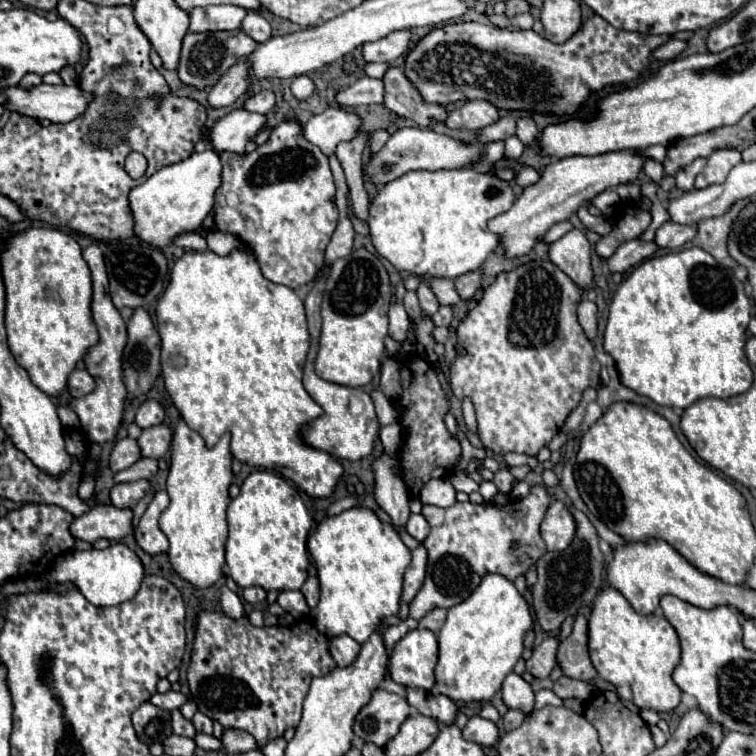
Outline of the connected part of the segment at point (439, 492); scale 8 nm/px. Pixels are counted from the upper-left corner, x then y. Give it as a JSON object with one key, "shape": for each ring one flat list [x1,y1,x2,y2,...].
{"shape":[[447,477,431,479,429,483,425,483,419,499,425,505,435,505,435,507,451,507,457,501,455,499,455,489,453,489,453,485]]}

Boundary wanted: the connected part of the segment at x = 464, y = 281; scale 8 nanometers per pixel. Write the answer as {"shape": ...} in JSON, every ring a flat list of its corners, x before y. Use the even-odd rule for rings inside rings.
{"shape":[[473,271,467,275,461,275,455,279,455,289,461,295,461,299,471,299,473,293,481,287,481,271]]}

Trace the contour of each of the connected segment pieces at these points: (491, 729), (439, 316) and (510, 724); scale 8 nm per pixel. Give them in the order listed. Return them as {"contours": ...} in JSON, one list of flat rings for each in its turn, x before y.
{"contours":[[[479,715,475,717,469,717,467,725,463,727,463,737,467,741,473,741,473,743,479,743,483,747,491,747,497,739,499,739,499,731,497,731,497,725,489,719,483,719]],[[441,307,435,315,433,315,433,321,435,321,435,325,437,327,441,327,441,325,451,325,451,319,453,319,453,311,451,311,451,307]],[[509,709,509,711,505,713,505,717,503,717,503,727,505,727,505,731,513,731,513,729,517,729,517,727,521,725,523,719,525,719,525,715,523,715,521,711]]]}

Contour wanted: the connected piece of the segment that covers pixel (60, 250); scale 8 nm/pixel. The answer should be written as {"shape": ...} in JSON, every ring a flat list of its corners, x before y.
{"shape":[[27,229,3,245,1,267,7,289,9,349,43,393,59,397,67,389,67,379,77,361,99,341,91,315,91,273,81,257,81,247,59,229]]}

